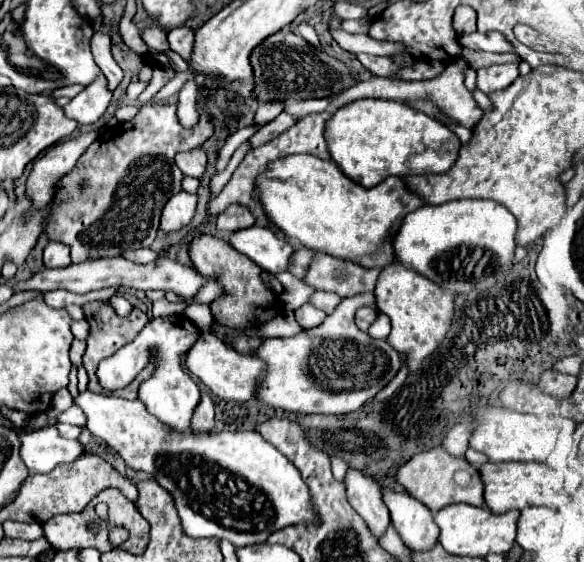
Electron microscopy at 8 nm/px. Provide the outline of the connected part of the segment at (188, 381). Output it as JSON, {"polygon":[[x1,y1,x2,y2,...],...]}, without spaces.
{"polygon":[[182,314,152,318,132,342,128,342,116,354,106,358,108,362,148,362,148,348,156,348,160,352,160,366,148,380,140,384,138,400,146,406,150,414,154,414,160,422,168,424,176,432,190,430,190,418,194,414,196,404,200,402,200,388,192,380,192,376,184,372,184,366,182,366,186,352,190,350,190,346,194,346,198,336,200,336,198,328]]}

